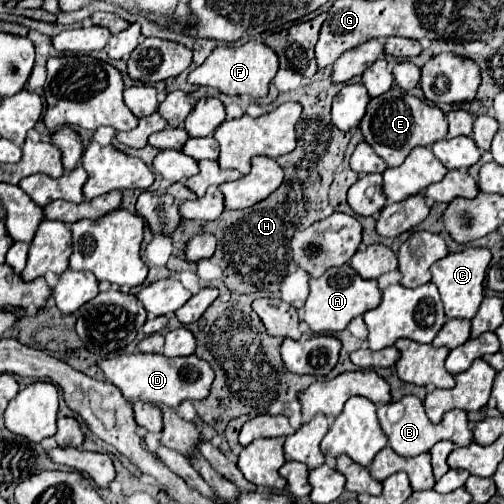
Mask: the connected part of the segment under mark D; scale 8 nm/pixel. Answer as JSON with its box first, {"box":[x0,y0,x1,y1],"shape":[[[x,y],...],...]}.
{"box":[98,354,214,406],"shape":[[[118,354],[114,358],[98,360],[98,368],[104,372],[106,380],[116,384],[126,398],[156,402],[160,406],[178,406],[182,400],[202,400],[214,380],[212,368],[198,356],[186,358],[166,358],[164,354]]]}

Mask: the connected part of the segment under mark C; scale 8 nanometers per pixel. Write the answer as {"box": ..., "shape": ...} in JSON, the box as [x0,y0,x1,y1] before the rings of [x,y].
{"box":[432,248,490,320],"shape":[[[466,248],[462,252],[450,252],[432,264],[432,282],[438,286],[446,318],[466,318],[470,320],[482,298],[484,298],[484,278],[490,264],[490,250],[486,248]]]}

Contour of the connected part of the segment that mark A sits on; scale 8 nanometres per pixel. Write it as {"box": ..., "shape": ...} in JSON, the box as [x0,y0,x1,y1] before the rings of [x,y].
{"box":[304,264,382,332],"shape":[[[350,264],[328,268],[322,278],[310,278],[310,296],[304,304],[304,322],[310,326],[312,332],[338,332],[348,326],[354,316],[360,316],[372,308],[376,308],[382,300],[376,280],[364,280],[358,276]]]}

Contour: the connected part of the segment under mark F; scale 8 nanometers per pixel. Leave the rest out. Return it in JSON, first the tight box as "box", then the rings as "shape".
{"box":[188,42,278,98],"shape":[[[244,42],[242,46],[218,46],[202,66],[190,72],[188,82],[200,84],[200,86],[212,86],[220,88],[224,94],[240,96],[248,94],[252,98],[264,98],[268,94],[268,86],[272,78],[278,72],[278,56],[272,48],[268,48],[262,42]]]}

